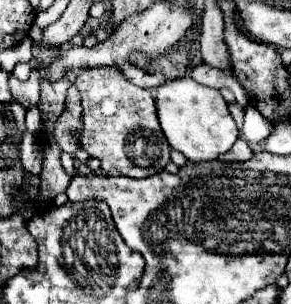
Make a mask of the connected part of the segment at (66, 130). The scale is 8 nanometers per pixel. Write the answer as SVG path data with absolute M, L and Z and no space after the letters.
M71 87L67 93L67 111L55 123L55 139L61 145L61 149L67 153L75 153L81 147L79 145L81 111L83 109L81 109L79 91L75 87Z

